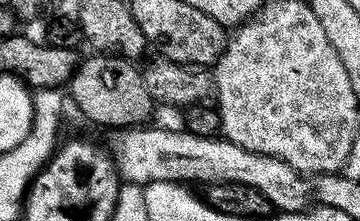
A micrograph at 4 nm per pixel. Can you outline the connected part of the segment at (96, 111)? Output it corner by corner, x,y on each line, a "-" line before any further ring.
92,54
79,61
66,84
66,92
76,103
76,108
88,120
96,124
110,124
112,127
127,130
140,126
151,114
154,101
143,85
141,69
132,65
131,59
115,54

